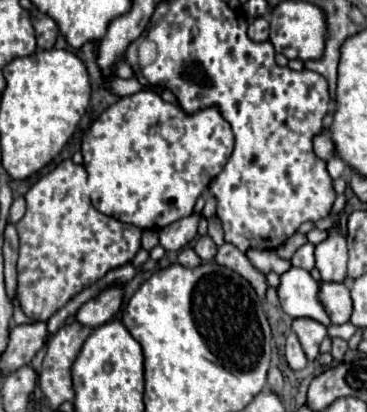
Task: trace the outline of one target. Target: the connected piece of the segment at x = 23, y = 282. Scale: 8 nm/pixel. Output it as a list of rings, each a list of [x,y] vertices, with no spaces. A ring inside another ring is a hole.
[[[71,159],[67,161],[61,161],[53,171],[49,171],[47,175],[43,175],[27,193],[25,193],[25,201],[27,201],[27,213],[23,215],[23,219],[17,223],[17,233],[19,233],[19,259],[17,259],[17,299],[21,303],[21,309],[25,311],[25,315],[29,319],[35,319],[35,321],[45,321],[49,319],[53,313],[57,313],[61,307],[65,307],[65,303],[69,299],[73,299],[77,293],[81,293],[85,287],[93,285],[95,281],[99,281],[107,271],[115,269],[115,267],[121,267],[125,263],[131,263],[131,259],[135,257],[135,253],[141,249],[141,229],[135,227],[135,225],[127,225],[127,223],[121,223],[113,217],[107,217],[103,213],[99,213],[91,199],[89,199],[89,187],[87,187],[87,171],[83,165],[75,165]]]

